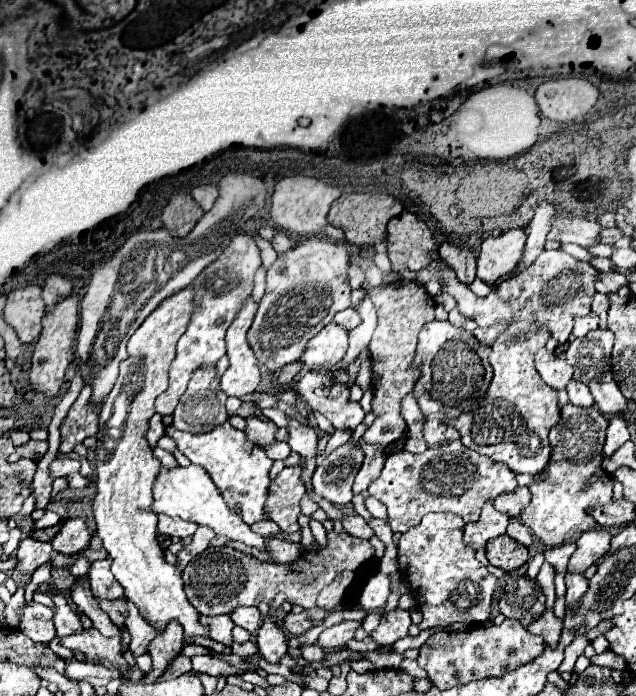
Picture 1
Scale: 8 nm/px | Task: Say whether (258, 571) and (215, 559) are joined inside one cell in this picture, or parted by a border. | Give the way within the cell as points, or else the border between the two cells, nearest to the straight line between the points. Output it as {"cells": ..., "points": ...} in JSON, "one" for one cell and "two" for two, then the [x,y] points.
{"cells":"one","points":[[232,562]]}

